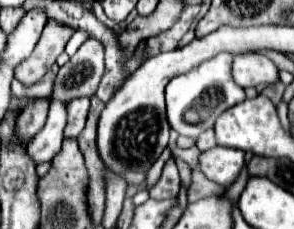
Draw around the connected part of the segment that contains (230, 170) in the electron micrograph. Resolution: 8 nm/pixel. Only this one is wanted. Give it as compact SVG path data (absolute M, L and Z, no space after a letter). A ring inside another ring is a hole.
M215 146L215 148L199 154L199 168L209 180L213 180L221 186L231 186L237 180L239 170L245 162L243 154L245 152L235 150L235 148Z

